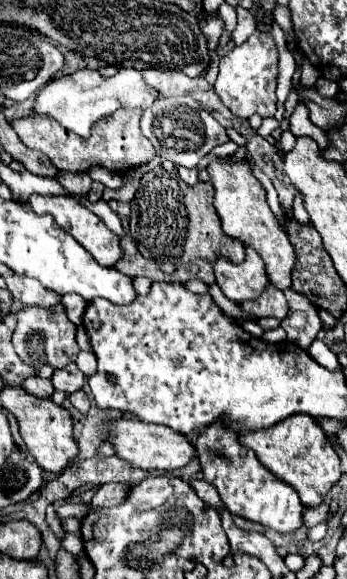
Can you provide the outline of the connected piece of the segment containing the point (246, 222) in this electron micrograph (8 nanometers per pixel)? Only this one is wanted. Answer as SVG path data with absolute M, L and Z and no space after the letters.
M218 158L208 164L208 172L210 172L210 182L216 190L214 206L222 220L224 234L240 240L244 246L250 246L260 254L260 258L264 260L264 266L266 266L268 280L274 288L278 288L278 290L290 288L292 270L296 264L296 252L294 252L294 246L292 246L288 234L280 228L276 216L272 214L268 202L266 202L264 188L252 176L250 162L248 160L228 162L228 158Z

